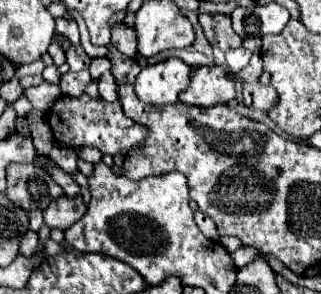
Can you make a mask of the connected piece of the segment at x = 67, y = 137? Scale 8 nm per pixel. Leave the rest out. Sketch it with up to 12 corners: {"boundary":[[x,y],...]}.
{"boundary":[[61,96],[47,112],[55,142],[125,154],[147,128],[119,102]]}

